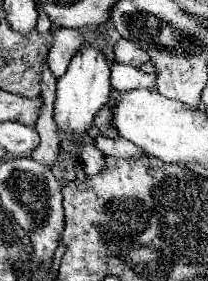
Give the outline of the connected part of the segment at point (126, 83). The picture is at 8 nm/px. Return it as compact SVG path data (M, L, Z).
M115 63L113 71L111 71L111 87L119 89L119 91L127 91L127 89L135 89L135 87L147 87L153 89L157 87L157 73L143 73L131 65L121 65Z

